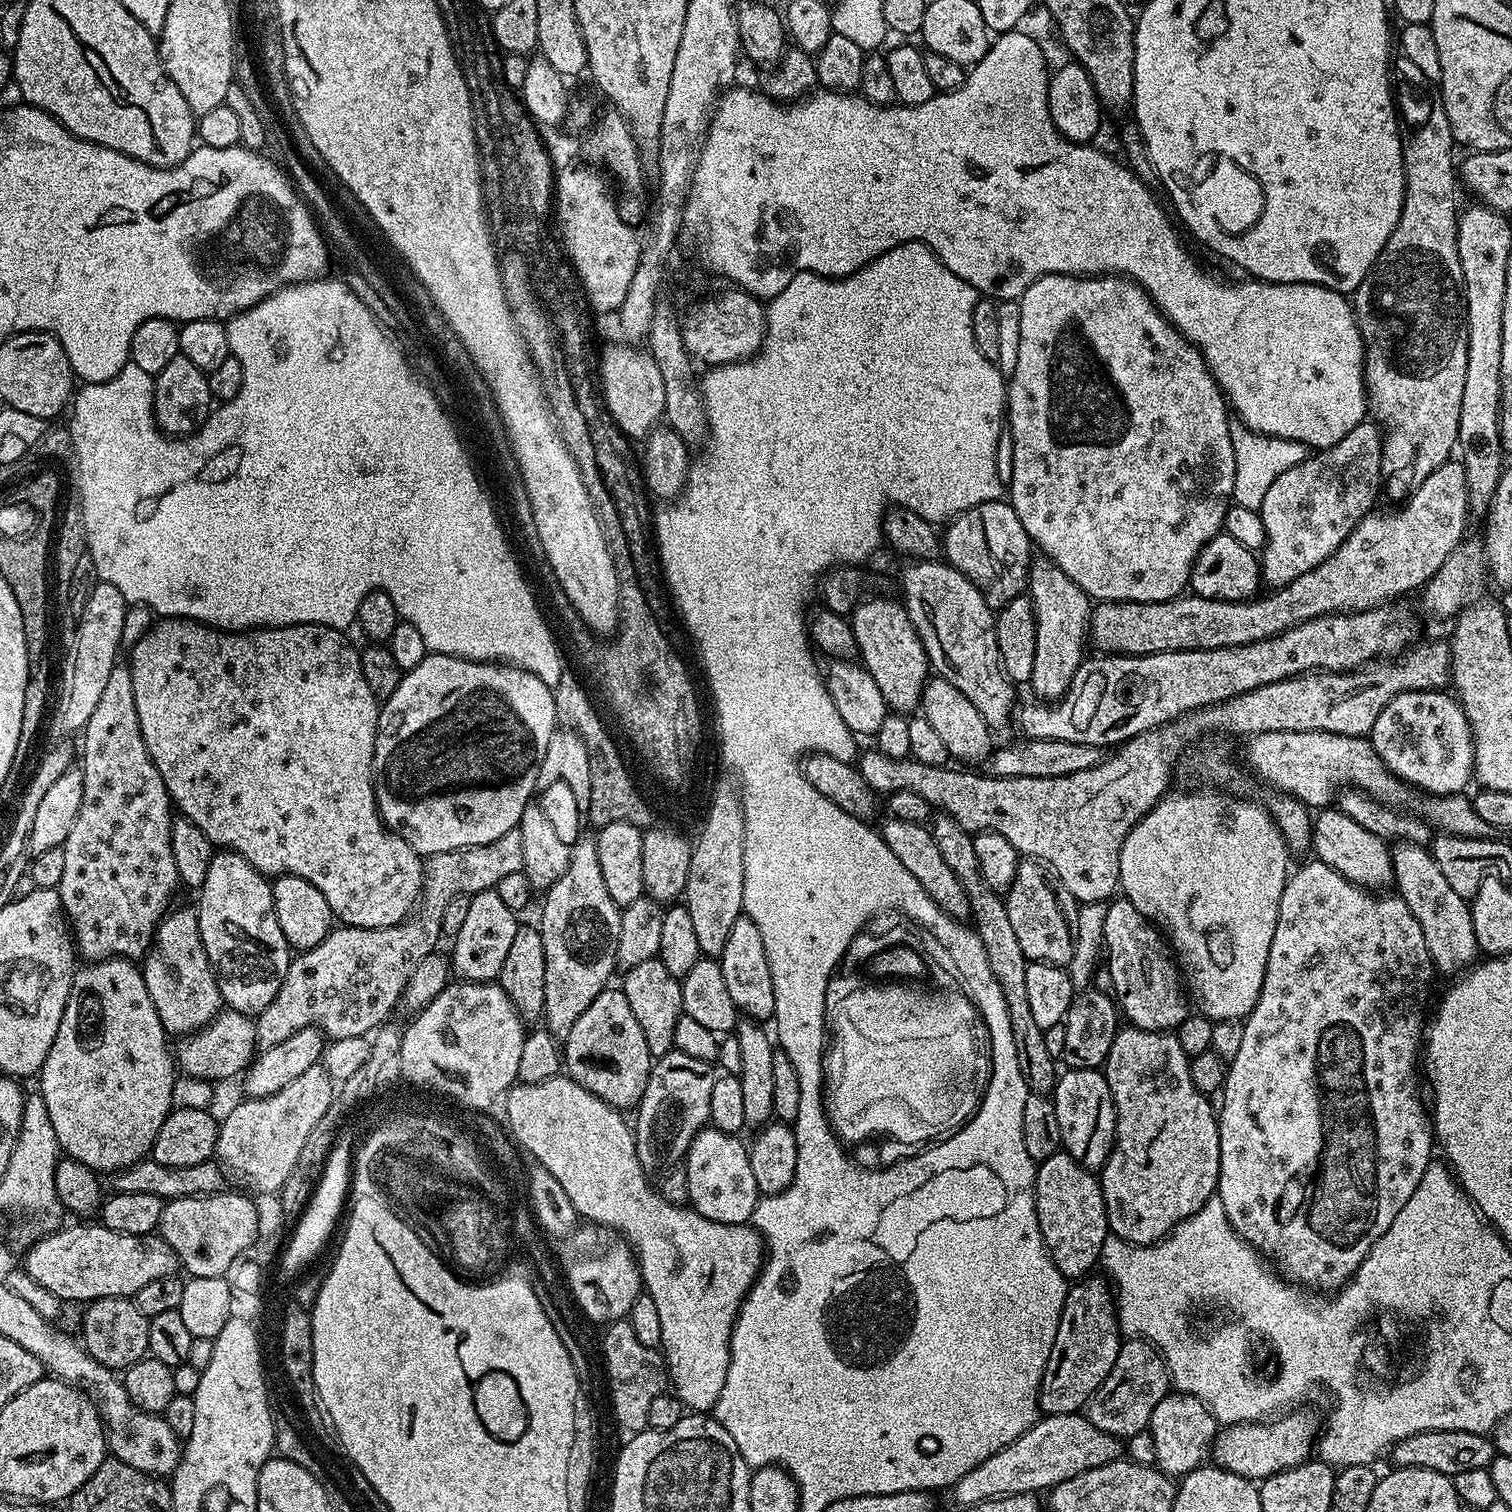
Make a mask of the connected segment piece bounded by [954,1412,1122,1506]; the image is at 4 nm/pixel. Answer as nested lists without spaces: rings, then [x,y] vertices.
[[[1080,1412],[1053,1416],[1044,1414],[1034,1426],[1030,1426],[1030,1430],[1026,1430],[1026,1434],[1022,1434],[1022,1438],[1010,1442],[1010,1446],[998,1450],[998,1454],[990,1454],[986,1462],[974,1466],[974,1470],[970,1470],[970,1474],[963,1476],[954,1486],[954,1493],[961,1506],[1010,1494],[1040,1494],[1066,1482],[1066,1478],[1074,1478],[1074,1474],[1106,1466],[1121,1459],[1121,1456],[1121,1437],[1098,1430],[1087,1415]]]

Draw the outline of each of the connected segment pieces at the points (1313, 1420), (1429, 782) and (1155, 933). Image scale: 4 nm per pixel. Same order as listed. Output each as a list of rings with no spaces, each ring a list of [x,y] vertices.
[[[1289,1410],[1267,1422],[1227,1425],[1223,1429],[1224,1433],[1221,1436],[1219,1433],[1211,1445],[1212,1452],[1216,1455],[1215,1463],[1226,1471],[1253,1482],[1265,1480],[1282,1470],[1290,1470],[1303,1464],[1317,1447],[1322,1420],[1312,1412],[1300,1411]]]
[[[1441,689],[1430,691],[1404,691],[1382,706],[1368,738],[1385,764],[1401,780],[1428,794],[1437,796],[1454,796],[1465,791],[1464,787],[1474,780],[1476,766],[1476,741],[1472,739],[1472,723],[1460,708],[1460,701]]]
[[[1113,898],[1107,901],[1106,905],[1105,922],[1102,925],[1103,947],[1106,949],[1106,956],[1108,952],[1106,968],[1110,972],[1111,991],[1114,993],[1114,999],[1123,1019],[1125,1016],[1128,1019],[1125,1021],[1133,1028],[1151,1032],[1164,1034],[1169,1030],[1175,1030],[1190,1014],[1189,997],[1186,995],[1186,988],[1182,983],[1182,973],[1161,929],[1145,918],[1138,910],[1138,906],[1134,906],[1134,902],[1130,902],[1127,898]]]

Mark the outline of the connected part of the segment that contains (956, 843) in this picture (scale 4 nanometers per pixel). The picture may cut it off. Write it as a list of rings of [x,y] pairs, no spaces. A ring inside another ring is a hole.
[[[943,814],[933,817],[930,831],[938,842],[938,850],[942,851],[946,866],[952,869],[955,877],[966,890],[967,900],[970,902],[972,926],[982,938],[990,968],[998,979],[1003,997],[1006,999],[1010,1026],[1013,1027],[1014,1046],[1017,1047],[1018,1066],[1021,1067],[1022,1076],[1026,1080],[1029,1091],[1049,1093],[1058,1079],[1058,1070],[1054,1068],[1056,1060],[1047,1049],[1043,1029],[1037,1026],[1034,1014],[1030,1011],[1030,1000],[1026,991],[1026,970],[1029,963],[1022,954],[1022,946],[1019,945],[1018,938],[1015,937],[1014,930],[1011,928],[1010,916],[1006,913],[1003,897],[986,886],[982,878],[978,858],[974,853],[971,833]]]

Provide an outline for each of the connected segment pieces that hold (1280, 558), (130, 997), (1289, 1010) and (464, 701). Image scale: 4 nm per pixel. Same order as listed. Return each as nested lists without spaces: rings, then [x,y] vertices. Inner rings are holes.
[[[1365,422],[1354,426],[1350,434],[1346,434],[1346,438],[1342,438],[1337,444],[1313,451],[1302,462],[1298,462],[1298,466],[1293,466],[1279,478],[1274,478],[1258,509],[1265,526],[1265,542],[1259,557],[1260,574],[1269,589],[1285,588],[1287,584],[1294,582],[1294,578],[1302,578],[1306,570],[1314,570],[1314,566],[1326,562],[1326,558],[1330,558],[1330,554],[1334,554],[1334,550],[1338,550],[1342,542],[1346,542],[1354,526],[1358,526],[1366,513],[1377,507],[1376,495],[1379,497],[1382,492],[1380,467],[1383,449],[1384,437],[1380,425]]]
[[[113,958],[77,967],[76,975],[72,977],[70,998],[66,1002],[66,1010],[62,1014],[62,1022],[58,1026],[58,1034],[54,1038],[54,1046],[50,1046],[50,1054],[46,1054],[46,1062],[38,1073],[38,1081],[40,1080],[38,1095],[46,1102],[46,1110],[50,1114],[50,1126],[54,1126],[54,1134],[58,1138],[61,1153],[65,1157],[90,1166],[97,1174],[111,1174],[118,1171],[119,1168],[129,1168],[130,1165],[145,1159],[151,1153],[154,1138],[158,1138],[158,1130],[162,1130],[162,1122],[166,1122],[168,1113],[173,1109],[172,1095],[178,1077],[178,1068],[174,1063],[174,1056],[170,1048],[168,1052],[167,1039],[169,1040],[169,1037],[158,1018],[158,1010],[154,1010],[154,1002],[150,1002],[150,994],[146,990],[143,971],[133,961]]]
[[[1309,859],[1309,864],[1304,864],[1300,869],[1289,875],[1286,886],[1282,890],[1282,898],[1278,906],[1278,922],[1274,926],[1274,938],[1270,942],[1270,954],[1266,958],[1266,974],[1262,978],[1262,990],[1258,1002],[1252,1013],[1243,1021],[1242,1047],[1238,1054],[1228,1064],[1228,1073],[1224,1079],[1225,1105],[1218,1112],[1218,1171],[1216,1174],[1216,1190],[1222,1206],[1226,1206],[1226,1218],[1230,1218],[1230,1224],[1251,1248],[1256,1249],[1261,1256],[1267,1258],[1278,1269],[1281,1276],[1289,1282],[1295,1282],[1309,1290],[1319,1290],[1324,1294],[1332,1294],[1344,1287],[1351,1280],[1358,1266],[1370,1254],[1374,1242],[1390,1230],[1390,1222],[1398,1218],[1398,1210],[1410,1202],[1410,1194],[1422,1182],[1422,1174],[1427,1170],[1434,1152],[1434,1133],[1432,1121],[1427,1107],[1420,1105],[1420,1096],[1416,1093],[1416,1076],[1418,1080],[1418,1061],[1422,1056],[1422,1041],[1426,1036],[1426,1019],[1424,1020],[1424,1007],[1428,1004],[1428,991],[1432,988],[1432,976],[1434,977],[1434,965],[1430,958],[1430,950],[1426,946],[1426,934],[1422,934],[1422,926],[1418,926],[1418,918],[1410,914],[1410,906],[1398,894],[1373,894],[1371,891],[1359,888],[1354,882],[1350,882],[1338,870],[1326,866],[1321,860]]]
[[[434,652],[422,658],[422,662],[414,666],[414,670],[401,675],[398,690],[394,690],[394,694],[390,694],[390,698],[379,705],[379,710],[380,717],[376,723],[372,759],[372,785],[376,791],[376,810],[384,825],[391,832],[398,833],[421,857],[427,858],[450,850],[494,842],[494,838],[502,838],[502,834],[519,825],[522,814],[527,810],[538,788],[536,775],[540,772],[540,759],[546,754],[546,746],[550,742],[552,733],[558,728],[553,689],[548,688],[532,672],[511,666],[506,662],[463,660],[460,656],[447,656]]]

